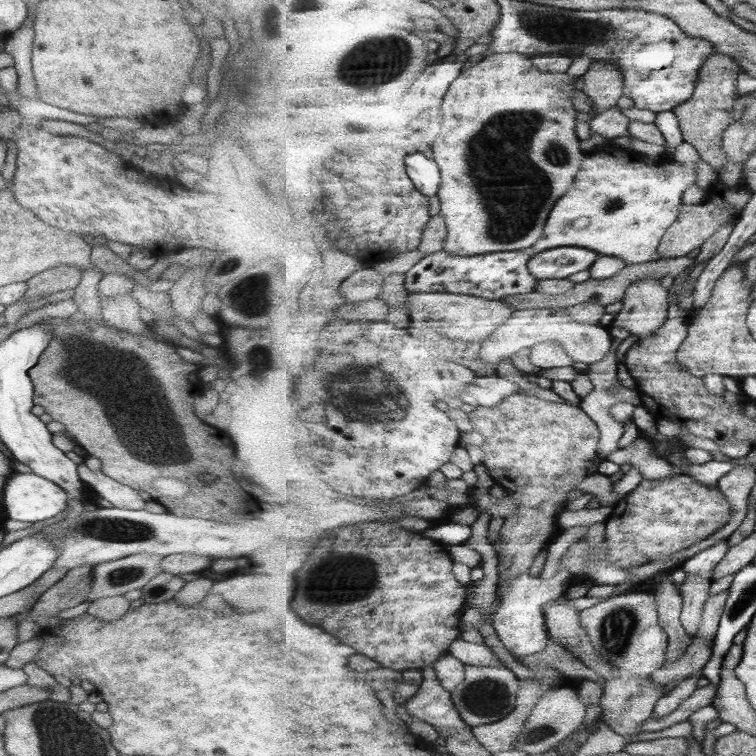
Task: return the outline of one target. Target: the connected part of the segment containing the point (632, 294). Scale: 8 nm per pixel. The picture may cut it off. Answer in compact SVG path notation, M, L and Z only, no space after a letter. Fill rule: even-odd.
M658 277L634 281L634 284L627 288L623 304L614 326L627 328L630 334L642 340L648 340L652 336L658 336L657 330L664 327L664 324L670 320L671 291L666 286L662 286Z

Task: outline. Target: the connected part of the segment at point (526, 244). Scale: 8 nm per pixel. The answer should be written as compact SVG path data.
M494 53L462 73L446 96L446 126L433 148L443 172L439 197L449 228L444 251L474 256L530 249L544 238L551 213L577 182L586 150L576 134L579 110L573 92L582 89L584 77L544 72L532 59L522 53Z

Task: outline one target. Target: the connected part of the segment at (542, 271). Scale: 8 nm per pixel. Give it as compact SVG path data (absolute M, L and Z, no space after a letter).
M582 247L551 248L532 255L529 271L539 280L569 279L573 274L591 270L601 255Z

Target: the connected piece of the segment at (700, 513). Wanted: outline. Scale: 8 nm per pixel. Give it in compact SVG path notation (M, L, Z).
M680 474L669 479L644 479L625 499L618 501L607 520L607 558L620 568L640 568L696 546L730 522L734 507L720 487L709 487L693 476Z

